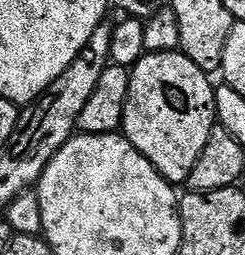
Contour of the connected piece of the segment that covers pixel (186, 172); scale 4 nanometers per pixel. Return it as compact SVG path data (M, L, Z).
M183 52L149 53L136 65L130 66L129 95L125 99L125 115L123 116L122 136L126 137L155 170L168 181L172 187L182 186L189 179L193 167L197 167L197 159L201 159L201 151L205 151L205 143L209 143L209 135L217 127L215 120L215 85L212 78L193 59Z

